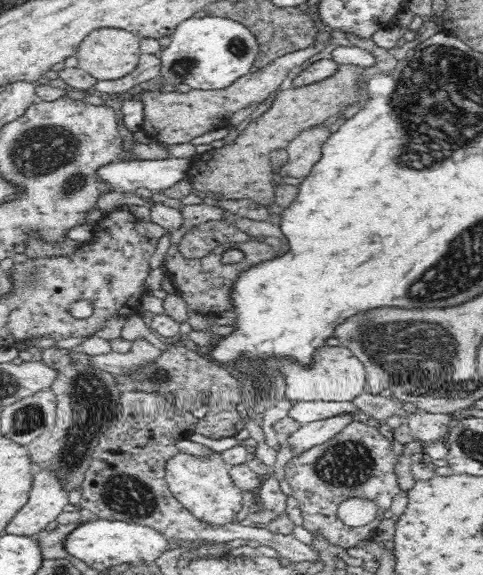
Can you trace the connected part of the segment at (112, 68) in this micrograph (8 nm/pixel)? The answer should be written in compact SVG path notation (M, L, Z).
M102 28L90 35L79 45L76 57L78 67L87 71L92 78L99 81L121 80L122 77L132 73L138 65L142 50L139 38L125 29Z

